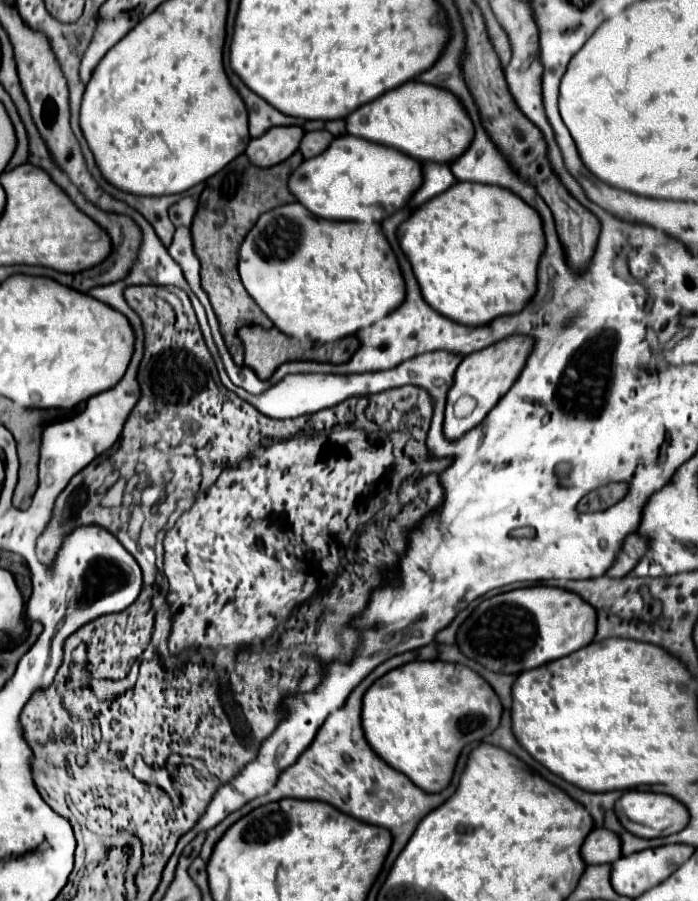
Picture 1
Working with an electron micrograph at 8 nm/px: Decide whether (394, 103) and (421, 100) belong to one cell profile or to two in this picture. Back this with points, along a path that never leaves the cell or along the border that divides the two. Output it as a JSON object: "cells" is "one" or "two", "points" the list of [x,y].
{"cells":"one","points":[[408,95]]}

